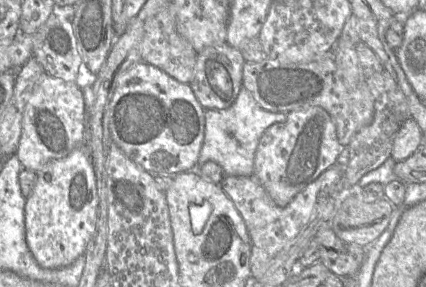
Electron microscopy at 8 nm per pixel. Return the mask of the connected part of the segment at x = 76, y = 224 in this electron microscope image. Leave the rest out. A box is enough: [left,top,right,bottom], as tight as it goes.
[25,144,98,268]

